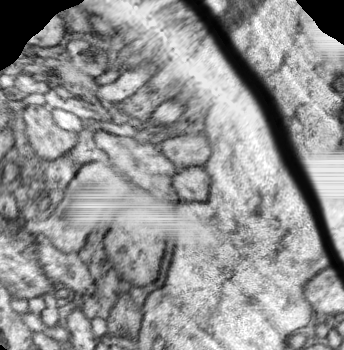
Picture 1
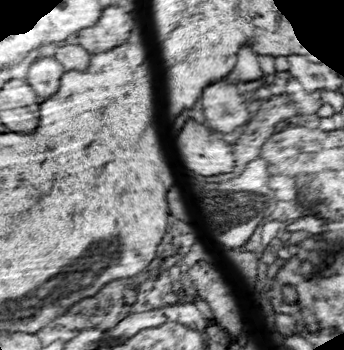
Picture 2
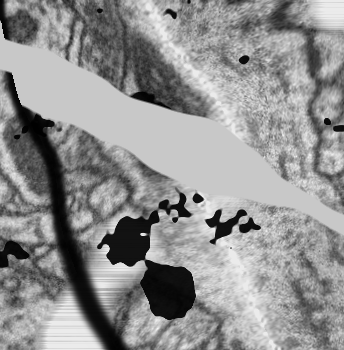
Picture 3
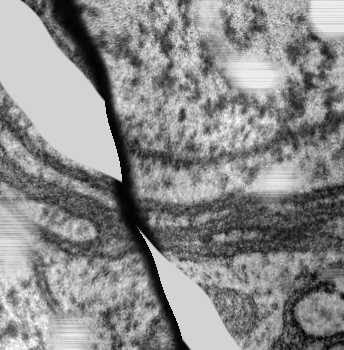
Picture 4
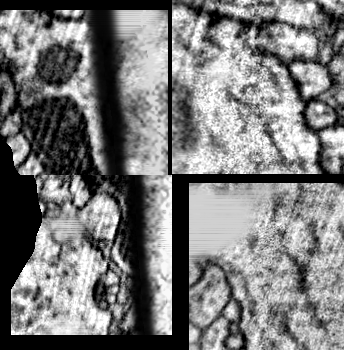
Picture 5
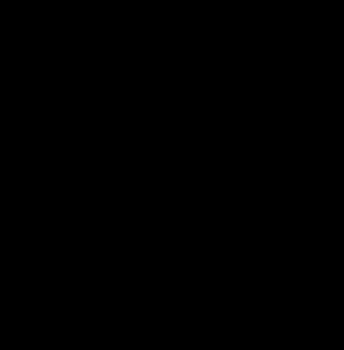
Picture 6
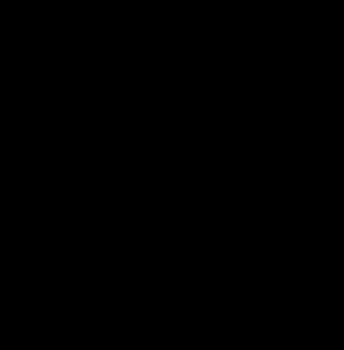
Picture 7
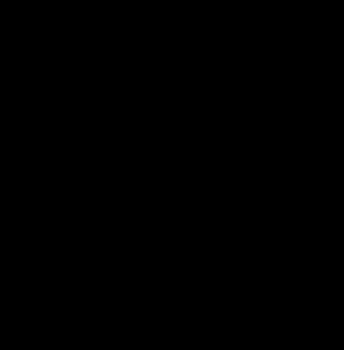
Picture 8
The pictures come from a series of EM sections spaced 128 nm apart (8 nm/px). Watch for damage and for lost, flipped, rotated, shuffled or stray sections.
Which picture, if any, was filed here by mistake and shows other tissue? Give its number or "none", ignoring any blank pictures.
4

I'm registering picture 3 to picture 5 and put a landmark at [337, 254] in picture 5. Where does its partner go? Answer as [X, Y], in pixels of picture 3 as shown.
[311, 255]

